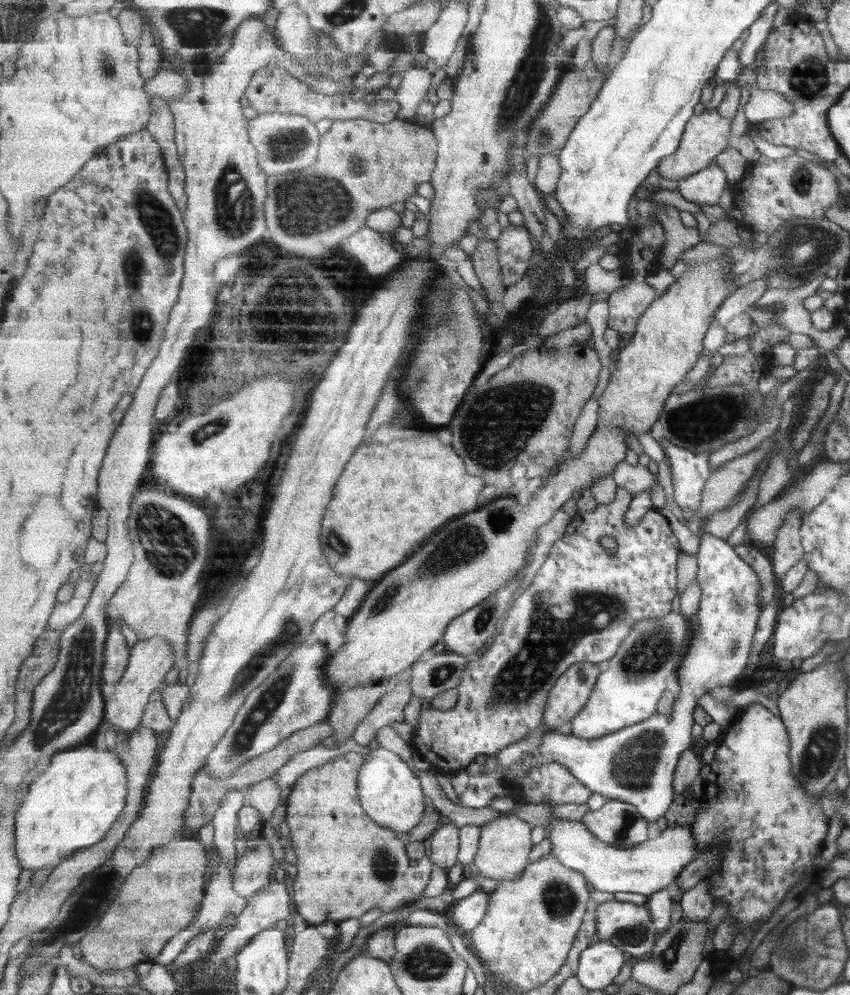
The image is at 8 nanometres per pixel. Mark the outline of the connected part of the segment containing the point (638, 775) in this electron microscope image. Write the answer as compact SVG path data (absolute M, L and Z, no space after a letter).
M703 533L696 557L696 580L701 585L703 596L694 622L699 624L701 631L693 632L690 649L681 663L679 677L682 689L672 714L656 714L641 724L598 739L582 739L570 733L561 734L551 730L543 735L541 745L530 750L520 764L508 768L498 763L488 775L481 773L470 777L468 789L462 796L457 795L459 805L489 807L493 798L508 796L512 799L514 794L513 788L510 788L511 782L522 779L531 767L556 762L566 766L594 793L634 804L651 822L670 811L677 795L674 789L677 764L694 740L691 726L696 723L694 712L697 702L713 687L731 686L731 682L743 672L761 610L758 600L761 581L757 573L724 540Z

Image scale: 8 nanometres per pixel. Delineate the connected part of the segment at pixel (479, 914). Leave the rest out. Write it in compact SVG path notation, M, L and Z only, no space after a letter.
M479 890L461 901L453 902L446 912L451 925L459 928L459 932L468 937L487 915L489 894Z

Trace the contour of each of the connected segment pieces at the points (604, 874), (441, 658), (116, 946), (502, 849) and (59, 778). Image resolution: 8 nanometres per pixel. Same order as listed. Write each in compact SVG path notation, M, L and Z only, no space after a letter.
M554 818L552 828L547 831L553 843L552 854L562 861L564 865L582 872L591 884L591 889L603 892L636 892L647 897L655 895L655 892L670 889L671 884L682 874L683 869L697 857L698 844L692 831L692 824L667 827L657 838L647 839L645 842L638 844L637 847L627 849L615 848L603 842L587 828L586 824L583 824L582 820Z
M443 651L429 654L412 666L410 687L414 696L429 704L441 692L458 688L465 674L468 657Z
M193 835L177 838L162 847L155 847L149 854L146 863L134 868L126 883L119 891L119 900L115 900L105 915L99 928L87 935L78 944L82 957L87 963L101 971L115 972L136 966L139 963L152 962L157 959L167 944L183 930L186 930L193 918L197 916L197 909L202 907L205 893L205 872L208 872L207 855L203 844Z
M502 813L491 822L481 826L480 847L474 864L479 868L482 878L491 878L499 884L506 880L519 880L530 863L533 850L531 842L531 825L512 813Z
M83 744L67 751L56 753L50 765L28 786L17 816L16 848L23 870L41 870L45 866L59 866L79 849L101 843L106 834L118 822L126 807L129 780L127 770L118 753L93 744Z

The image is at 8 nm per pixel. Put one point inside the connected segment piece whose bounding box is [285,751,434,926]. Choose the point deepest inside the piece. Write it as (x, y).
(346, 864)

